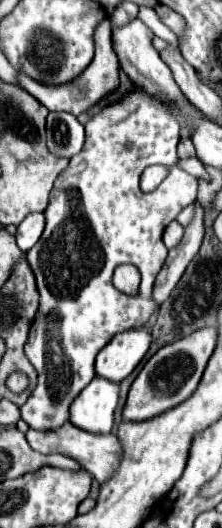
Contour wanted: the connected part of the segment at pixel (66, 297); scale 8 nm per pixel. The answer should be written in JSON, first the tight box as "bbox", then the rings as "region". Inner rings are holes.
{"bbox":[21,89,197,431],"region":[[[133,89],[129,93],[125,93],[119,101],[103,107],[97,115],[93,115],[87,123],[85,123],[85,147],[79,155],[75,155],[69,163],[69,167],[57,177],[55,181],[55,187],[53,187],[53,193],[51,193],[51,201],[45,209],[45,217],[47,217],[47,225],[45,225],[45,231],[41,235],[41,239],[35,243],[33,249],[27,251],[27,261],[35,273],[35,279],[37,279],[37,287],[39,287],[39,293],[41,293],[41,305],[39,305],[39,311],[35,315],[35,321],[31,325],[31,331],[29,331],[29,341],[25,345],[25,353],[29,357],[29,361],[33,363],[33,367],[37,369],[37,387],[33,389],[31,397],[27,399],[27,403],[21,407],[21,419],[31,427],[31,429],[39,429],[39,431],[53,431],[57,427],[61,427],[63,423],[69,421],[69,407],[71,403],[75,401],[75,397],[89,385],[89,381],[95,377],[95,357],[97,353],[111,341],[113,335],[117,333],[123,333],[127,329],[133,329],[133,327],[141,327],[147,323],[147,319],[151,317],[151,313],[155,311],[157,303],[151,299],[151,289],[153,289],[153,283],[155,283],[155,277],[157,273],[161,271],[163,263],[165,263],[165,257],[167,257],[167,247],[163,245],[161,241],[161,235],[163,235],[163,229],[177,217],[177,213],[191,205],[195,199],[197,199],[197,179],[193,175],[189,175],[187,171],[183,171],[177,163],[179,163],[179,155],[177,155],[177,143],[179,143],[179,129],[181,129],[181,117],[179,117],[179,111],[175,109],[175,105],[171,101],[165,101],[165,99],[159,99],[155,95],[149,95],[149,93],[143,93],[141,89]],[[151,165],[163,165],[169,169],[167,177],[161,181],[161,185],[155,189],[155,191],[149,191],[149,193],[143,193],[141,187],[139,187],[139,177],[141,173],[151,167]],[[119,265],[135,265],[141,273],[141,289],[139,289],[139,295],[137,297],[127,297],[123,295],[121,291],[117,291],[111,283],[111,277],[113,277],[113,271],[119,267]]]}

